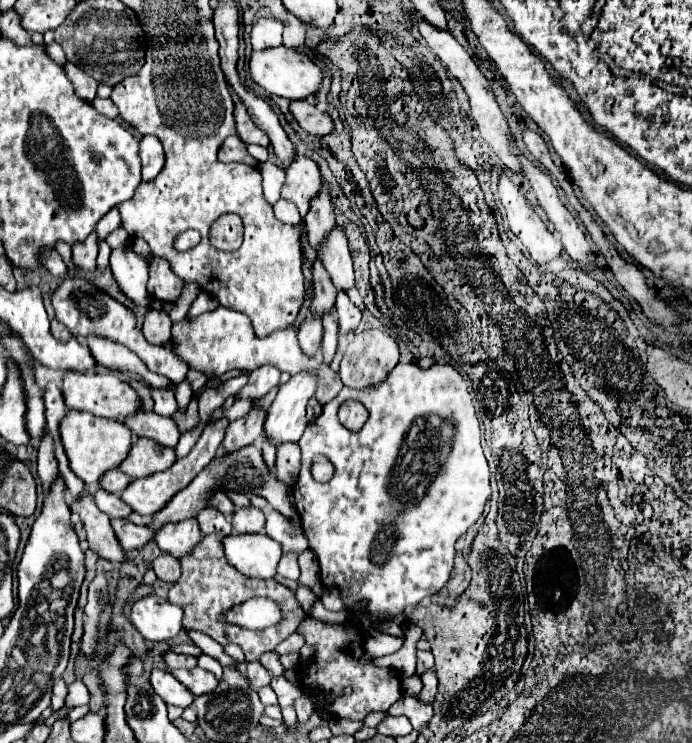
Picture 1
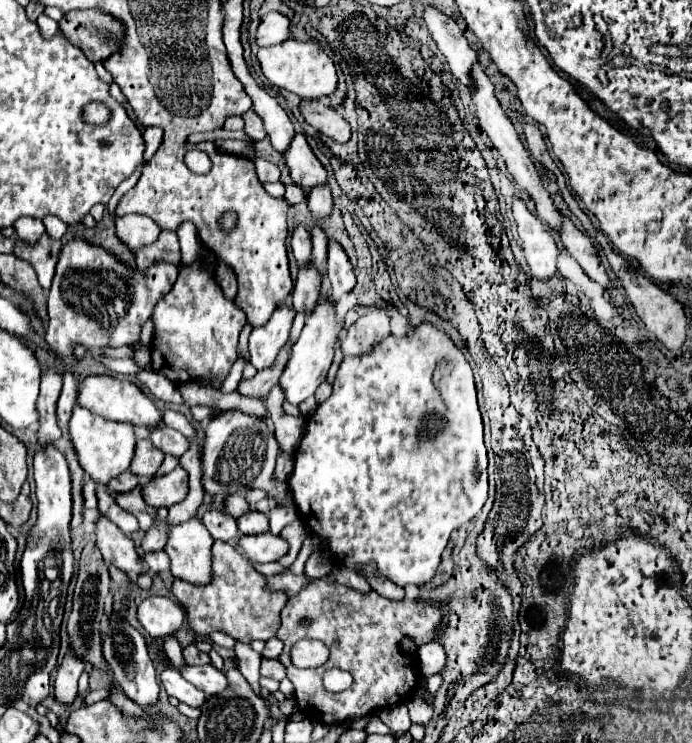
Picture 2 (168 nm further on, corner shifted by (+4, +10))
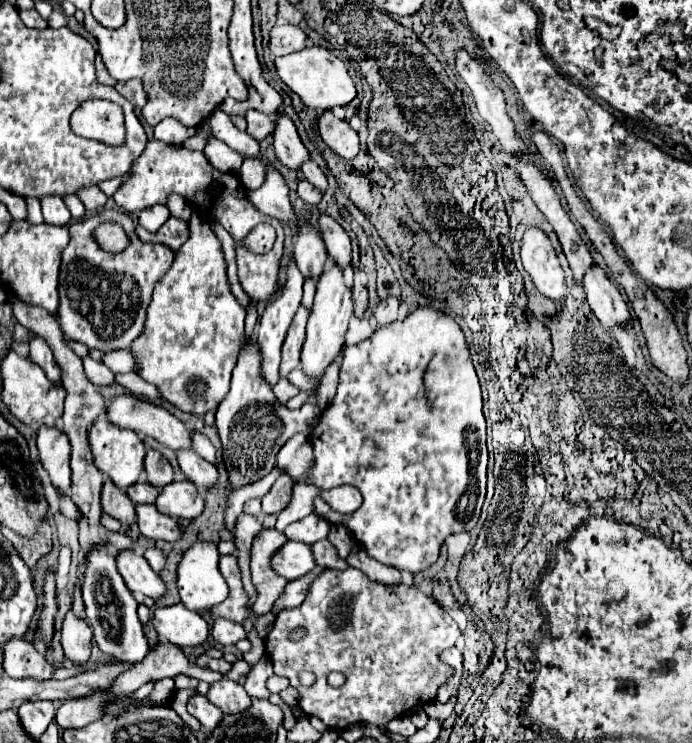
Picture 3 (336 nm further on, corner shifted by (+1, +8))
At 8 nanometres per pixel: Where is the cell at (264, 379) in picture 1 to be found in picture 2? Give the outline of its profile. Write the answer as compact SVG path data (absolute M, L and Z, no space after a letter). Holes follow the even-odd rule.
M277 306L271 320L261 328L253 328L249 336L249 362L257 368L269 368L275 356L285 346L289 330L295 318L295 310L289 306Z

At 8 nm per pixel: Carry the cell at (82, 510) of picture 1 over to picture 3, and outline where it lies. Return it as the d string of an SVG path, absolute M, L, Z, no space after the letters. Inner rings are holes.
M136 550L118 552L118 572L122 574L126 586L134 594L144 594L158 600L166 592L166 586L160 580L160 576L148 566L146 558Z

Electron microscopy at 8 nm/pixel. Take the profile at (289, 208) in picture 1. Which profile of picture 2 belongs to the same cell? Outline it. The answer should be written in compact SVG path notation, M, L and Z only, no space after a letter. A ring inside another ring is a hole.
M291 184L291 186L287 186L287 192L285 192L285 196L287 196L287 202L289 204L299 204L299 202L303 202L305 198L307 198L307 194L305 194L305 190L301 188L301 186L297 186L297 184Z

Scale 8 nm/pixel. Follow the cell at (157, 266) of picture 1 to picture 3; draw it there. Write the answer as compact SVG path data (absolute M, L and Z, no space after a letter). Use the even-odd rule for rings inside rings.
M168 218L168 222L164 222L164 226L156 234L144 230L142 226L136 228L136 234L142 242L160 242L176 252L188 240L188 226L178 218Z

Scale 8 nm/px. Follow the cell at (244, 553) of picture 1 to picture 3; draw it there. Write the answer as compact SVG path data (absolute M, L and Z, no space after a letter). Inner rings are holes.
M288 540L278 552L274 552L270 564L274 572L284 576L286 580L296 580L316 568L310 546L292 540Z

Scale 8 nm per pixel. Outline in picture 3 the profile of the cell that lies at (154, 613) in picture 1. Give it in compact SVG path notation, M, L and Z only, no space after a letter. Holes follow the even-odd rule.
M180 602L156 608L152 626L158 632L160 640L172 642L182 648L198 646L208 638L208 622L198 612L190 612Z

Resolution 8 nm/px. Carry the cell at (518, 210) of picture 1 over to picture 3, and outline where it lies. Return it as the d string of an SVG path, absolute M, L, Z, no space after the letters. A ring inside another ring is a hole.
M528 228L524 232L520 256L536 290L552 300L560 300L566 292L564 270L552 242L540 228Z

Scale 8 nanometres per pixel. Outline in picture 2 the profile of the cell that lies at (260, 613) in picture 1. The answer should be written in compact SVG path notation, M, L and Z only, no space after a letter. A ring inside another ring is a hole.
M327 578L313 580L295 598L287 600L285 608L281 610L281 626L279 626L277 634L275 634L284 644L283 652L277 656L277 660L287 668L287 678L295 686L297 710L303 716L323 720L321 724L339 724L339 722L345 722L345 720L369 716L371 712L383 710L383 708L393 706L393 704L407 702L411 692L415 690L415 686L419 682L419 662L417 662L417 658L413 658L411 652L403 652L401 640L405 636L409 636L409 638L415 640L417 646L429 644L437 636L441 620L443 620L441 608L435 606L435 604L423 602L423 600L407 600L407 598L403 598L399 602L393 602L393 600L387 600L387 598L379 596L375 590L357 592L357 590L341 586L337 582L329 582ZM303 638L321 640L329 648L329 660L323 666L319 666L319 668L295 668L291 664L291 658L289 658L291 646L295 642L303 640ZM329 668L341 668L341 670L351 672L351 676L355 678L353 686L349 690L345 690L345 692L339 692L339 694L327 692L323 688L321 676Z

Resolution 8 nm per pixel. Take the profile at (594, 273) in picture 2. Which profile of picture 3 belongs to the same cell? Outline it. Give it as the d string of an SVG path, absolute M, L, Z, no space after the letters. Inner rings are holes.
M596 262L594 268L590 268L590 272L586 272L584 276L584 290L592 312L598 316L600 324L610 336L616 326L624 326L628 322L630 312L618 286L606 276L606 272Z

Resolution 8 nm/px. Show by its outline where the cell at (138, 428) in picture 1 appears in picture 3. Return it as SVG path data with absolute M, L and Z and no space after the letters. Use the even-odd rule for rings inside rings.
M194 450L176 452L176 458L178 458L178 464L180 464L186 480L190 480L190 482L194 482L196 486L202 486L202 488L210 488L210 486L216 484L216 480L218 480L216 466L206 462L204 458L200 458Z

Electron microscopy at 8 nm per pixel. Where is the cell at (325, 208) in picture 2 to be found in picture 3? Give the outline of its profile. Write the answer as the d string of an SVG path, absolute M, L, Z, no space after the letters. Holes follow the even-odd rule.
M308 160L308 162L302 166L302 174L304 174L304 178L306 178L310 184L314 184L322 194L328 190L326 174L316 166L314 160Z

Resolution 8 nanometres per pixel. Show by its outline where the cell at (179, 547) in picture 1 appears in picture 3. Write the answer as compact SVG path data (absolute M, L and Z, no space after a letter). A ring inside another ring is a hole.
M194 542L188 550L184 550L176 568L176 584L182 604L188 610L208 612L214 604L220 604L228 596L228 586L218 570L218 556L220 554L214 542Z

